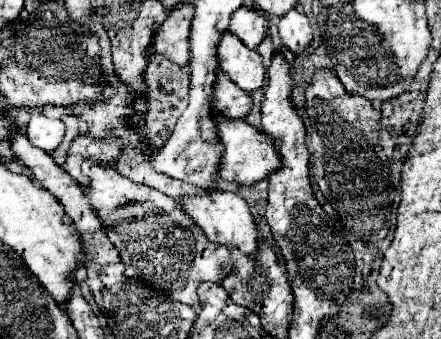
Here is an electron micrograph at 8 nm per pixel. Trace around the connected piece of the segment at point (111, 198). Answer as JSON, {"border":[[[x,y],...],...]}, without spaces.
{"border":[[[92,160],[82,162],[82,174],[90,178],[84,194],[90,200],[90,206],[102,216],[102,220],[106,220],[106,214],[118,206],[144,201],[156,194],[156,189],[124,178],[116,172],[114,166],[102,166]]]}

